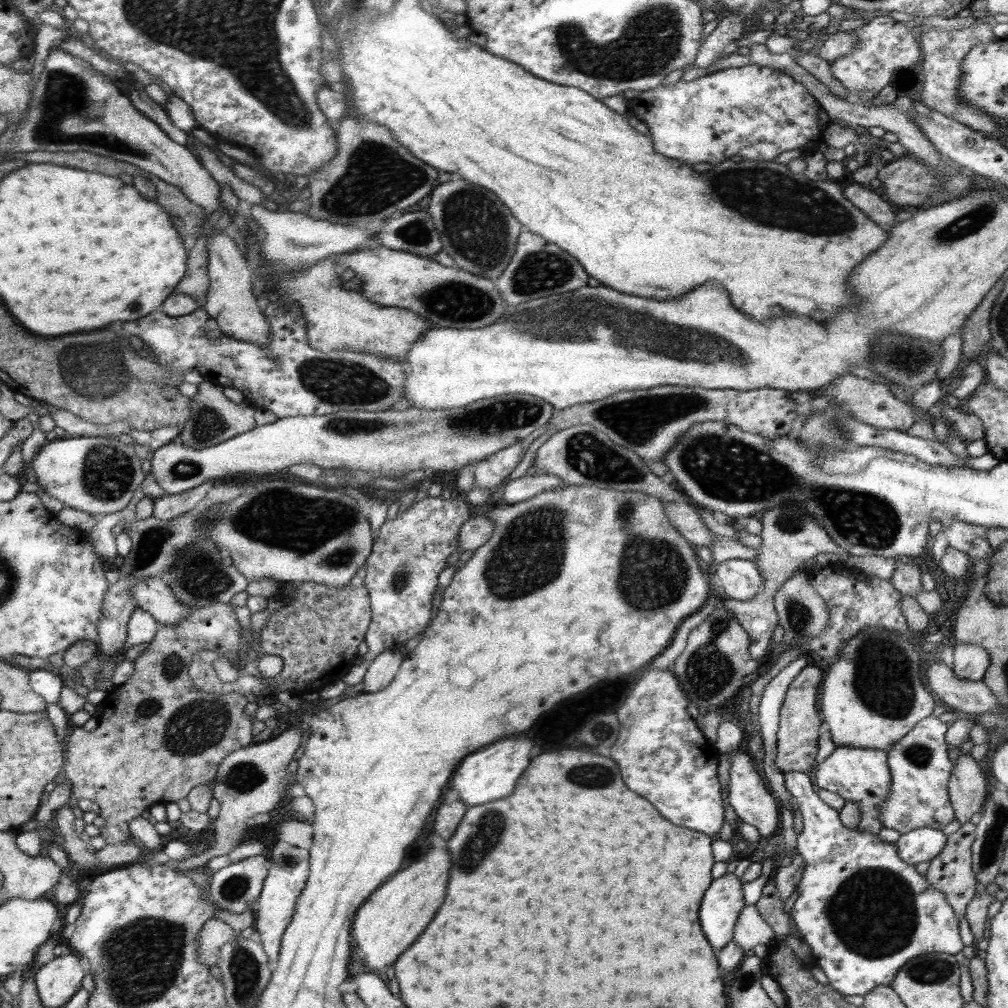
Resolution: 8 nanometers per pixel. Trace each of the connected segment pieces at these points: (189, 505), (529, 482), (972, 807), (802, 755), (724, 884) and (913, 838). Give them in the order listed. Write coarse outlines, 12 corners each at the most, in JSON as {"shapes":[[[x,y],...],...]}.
{"shapes":[[[214,482],[154,501],[153,516],[169,521],[185,515]],[[537,474],[511,480],[502,503],[514,504],[566,483]],[[972,755],[958,757],[948,781],[961,825],[981,813],[988,793]],[[800,670],[780,709],[775,765],[811,774],[824,673]],[[733,874],[713,880],[700,906],[712,948],[733,940],[746,905]],[[924,827],[901,834],[895,849],[916,865],[938,856],[942,831]]]}

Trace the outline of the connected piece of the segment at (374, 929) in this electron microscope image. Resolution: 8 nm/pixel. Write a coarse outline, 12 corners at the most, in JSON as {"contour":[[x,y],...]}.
{"contour":[[446,850],[396,872],[360,905],[351,936],[386,967],[444,902]]}

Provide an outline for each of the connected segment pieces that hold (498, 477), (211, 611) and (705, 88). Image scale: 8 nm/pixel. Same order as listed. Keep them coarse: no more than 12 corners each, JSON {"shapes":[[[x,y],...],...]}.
{"shapes":[[[518,442],[474,464],[474,486],[498,486],[522,458]],[[231,605],[160,626],[68,736],[61,779],[106,844],[254,743],[246,697],[197,690],[244,650]],[[756,63],[627,101],[688,164],[823,139],[819,103]]]}

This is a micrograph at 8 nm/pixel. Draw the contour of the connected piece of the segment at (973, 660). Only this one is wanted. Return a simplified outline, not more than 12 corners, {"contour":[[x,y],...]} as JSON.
{"contour":[[954,644],[952,670],[960,680],[983,680],[988,651],[977,644]]}

